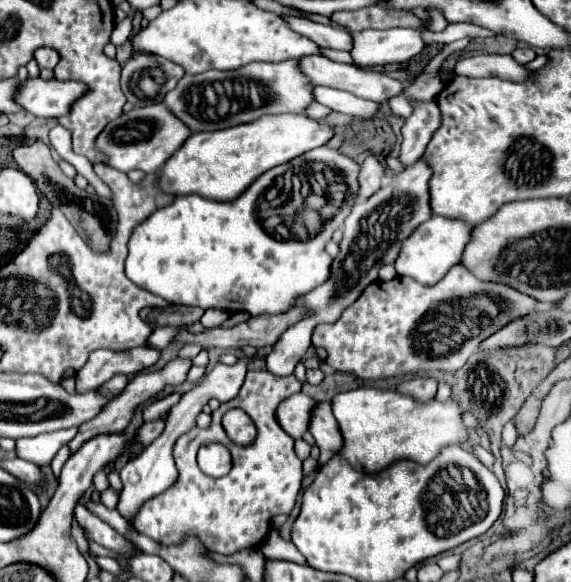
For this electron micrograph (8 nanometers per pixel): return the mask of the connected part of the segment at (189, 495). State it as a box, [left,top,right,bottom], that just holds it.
[132,370,302,554]

